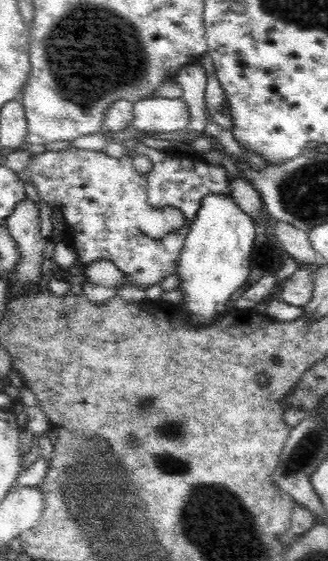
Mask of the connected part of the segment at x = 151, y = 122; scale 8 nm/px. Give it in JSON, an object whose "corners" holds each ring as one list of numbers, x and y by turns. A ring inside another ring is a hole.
{"corners":[[146,99,132,107,132,128,143,132,187,130,191,118,184,99]]}

